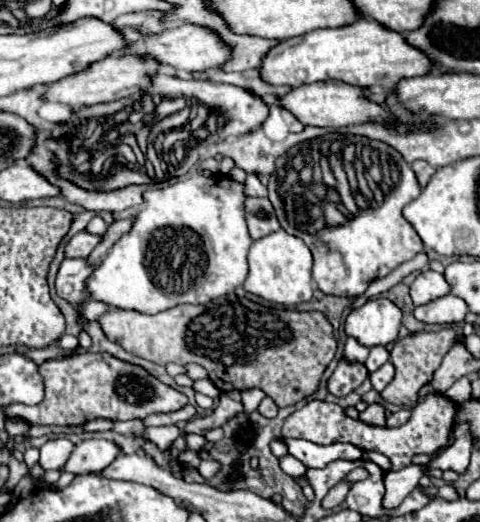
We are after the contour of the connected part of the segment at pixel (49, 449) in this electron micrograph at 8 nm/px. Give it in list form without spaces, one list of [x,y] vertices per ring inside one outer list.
[[[57,437],[57,439],[49,439],[39,451],[41,451],[41,457],[39,457],[39,463],[43,469],[61,469],[71,451],[73,451],[73,443],[65,437]]]

